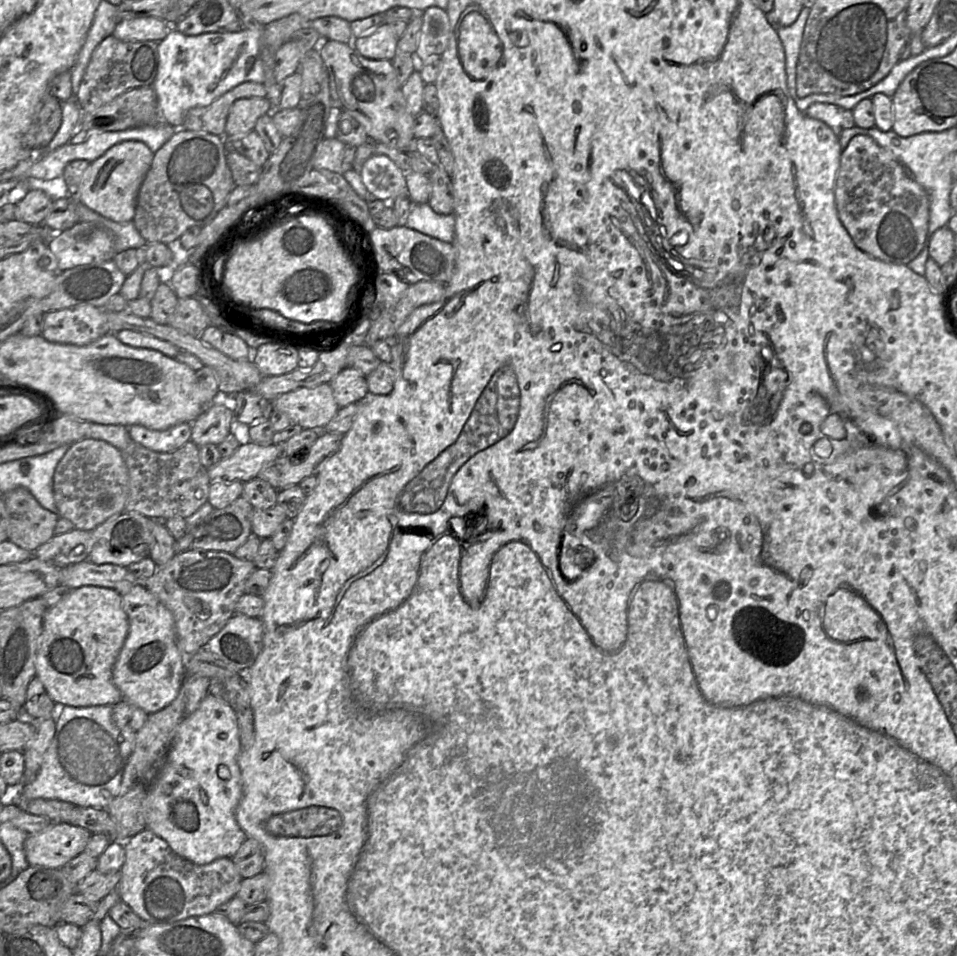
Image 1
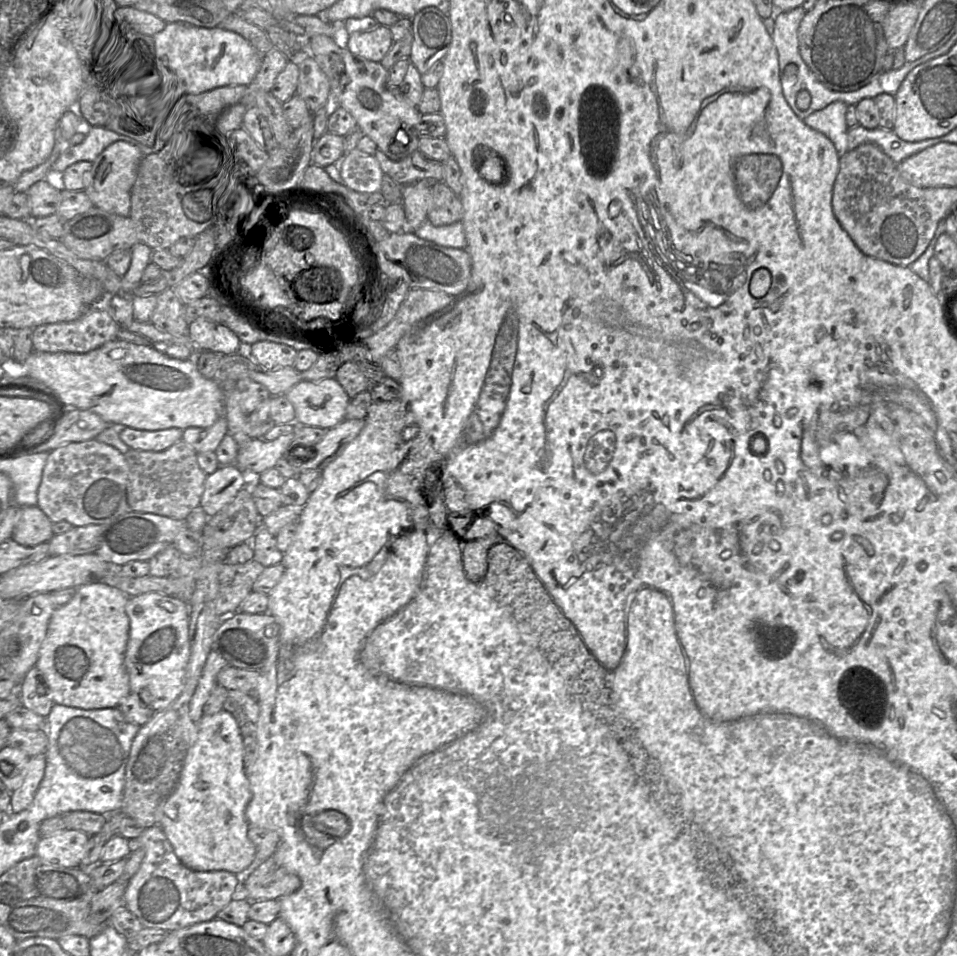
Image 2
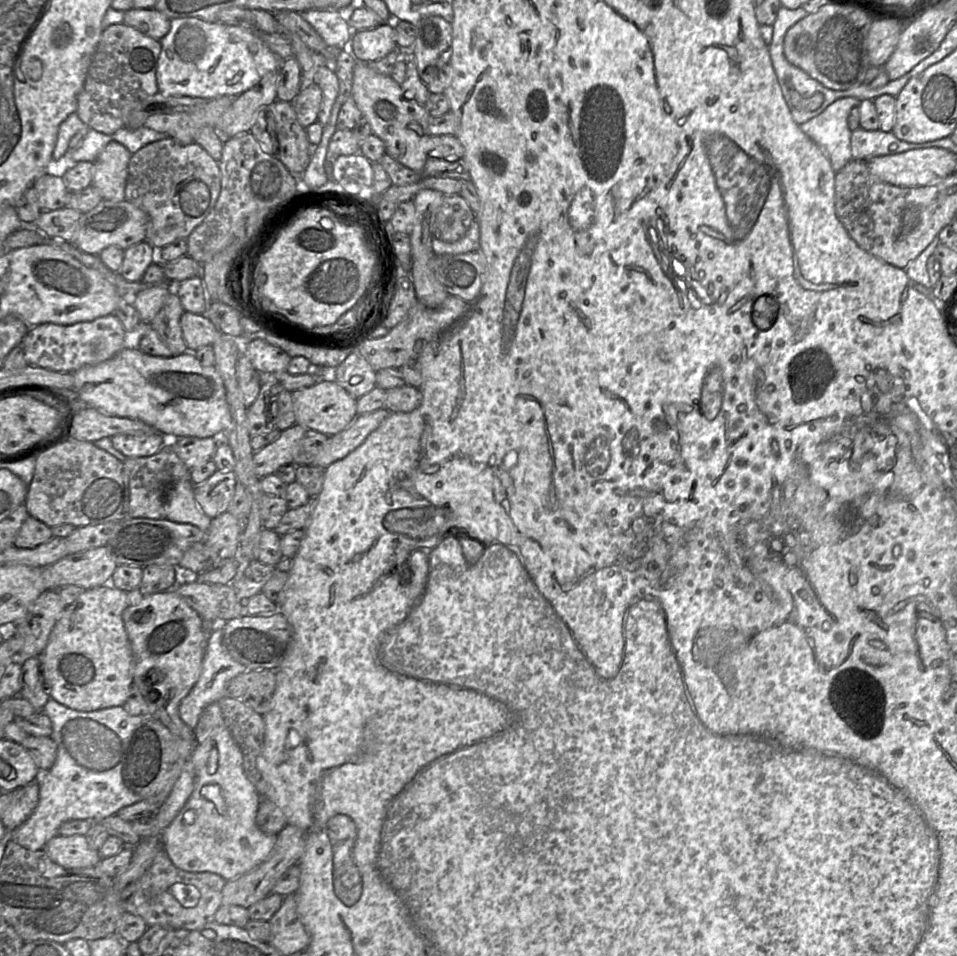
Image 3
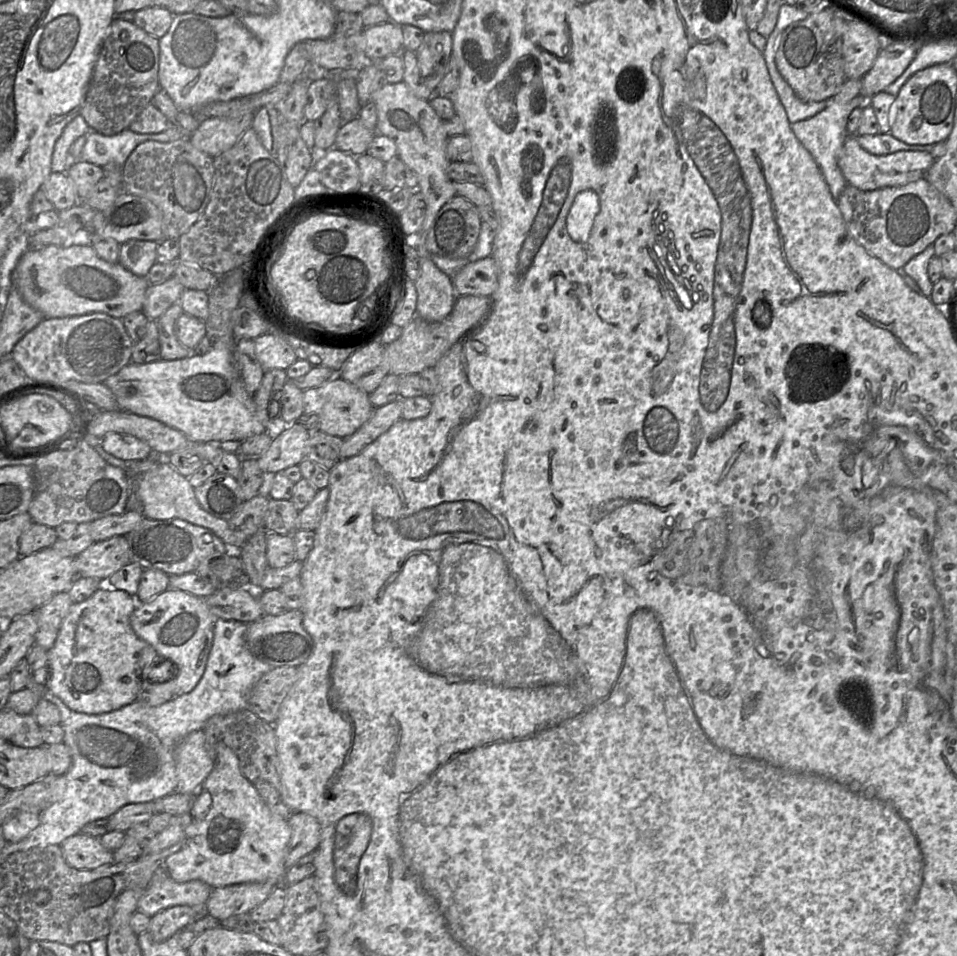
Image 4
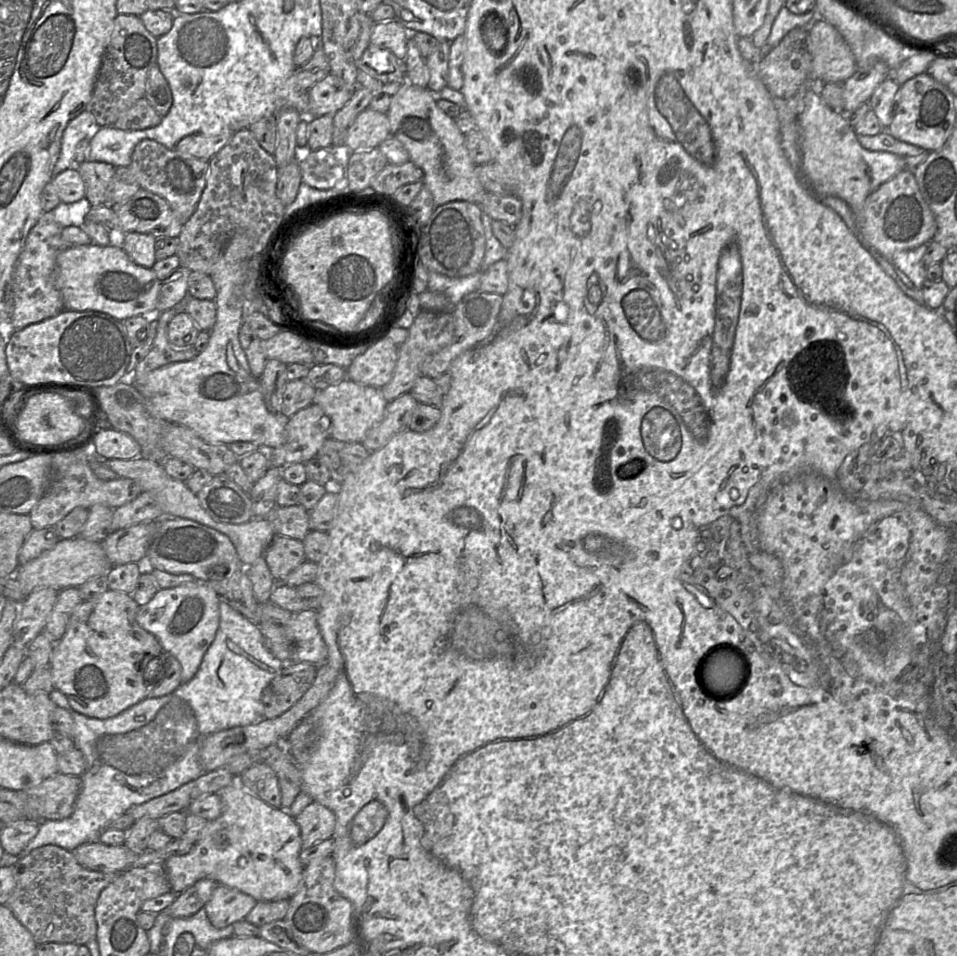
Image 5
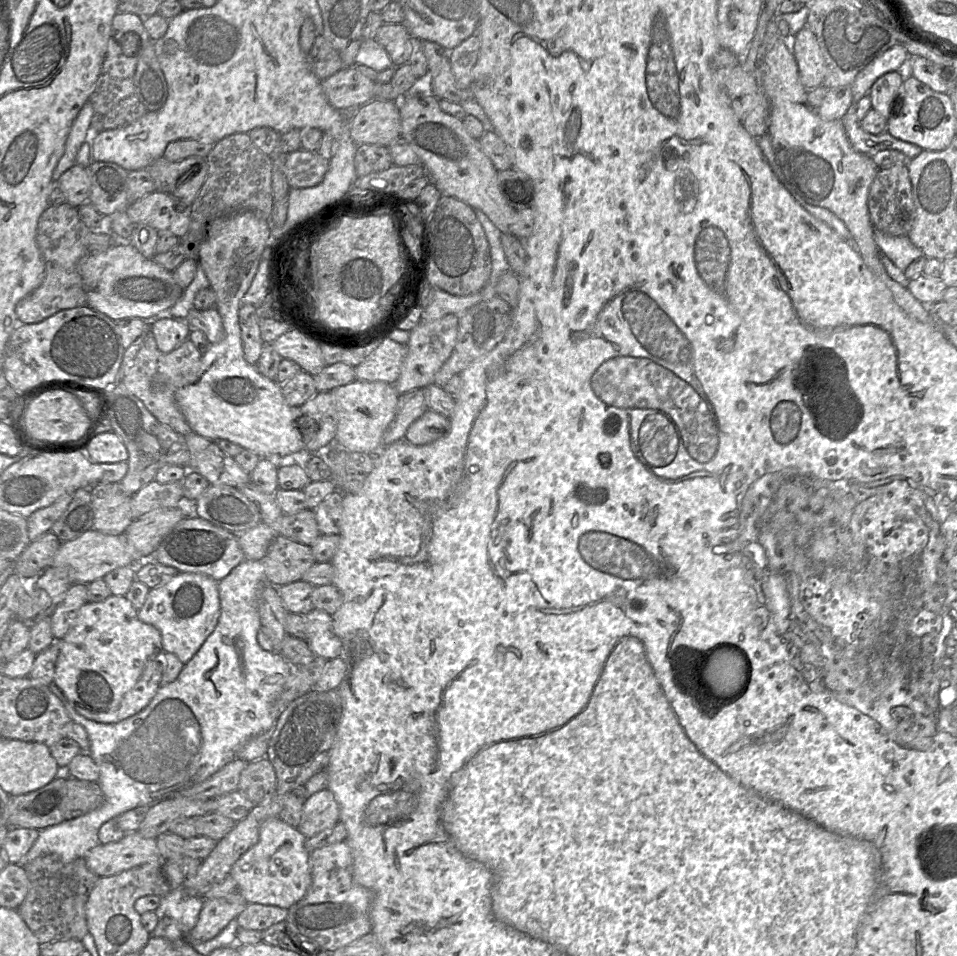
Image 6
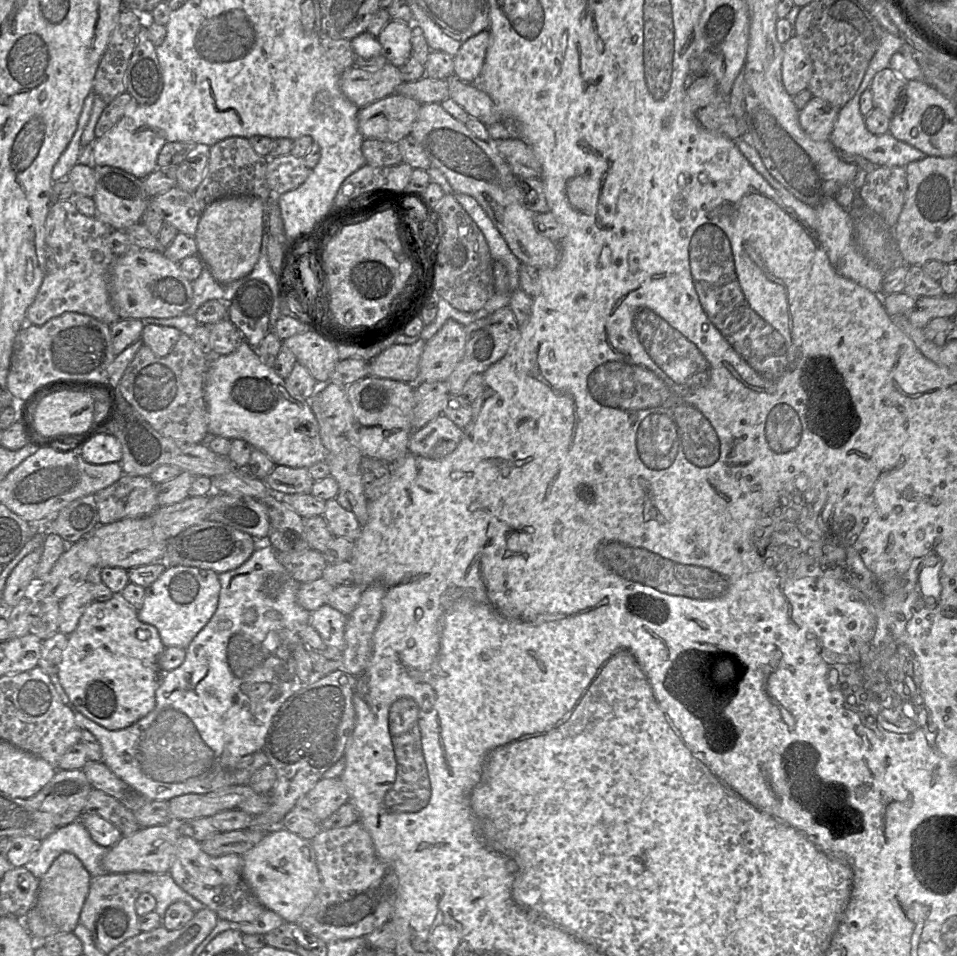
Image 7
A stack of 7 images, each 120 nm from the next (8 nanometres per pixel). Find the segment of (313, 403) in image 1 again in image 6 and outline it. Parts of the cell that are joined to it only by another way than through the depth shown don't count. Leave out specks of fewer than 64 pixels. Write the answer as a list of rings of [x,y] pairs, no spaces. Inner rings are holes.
[[[354,381],[330,391],[335,400],[337,430],[334,443],[353,452],[380,451],[384,432],[395,417],[399,393],[394,384]]]

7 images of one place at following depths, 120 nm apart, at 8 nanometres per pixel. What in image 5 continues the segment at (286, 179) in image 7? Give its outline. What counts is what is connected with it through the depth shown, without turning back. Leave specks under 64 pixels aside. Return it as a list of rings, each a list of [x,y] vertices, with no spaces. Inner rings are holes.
[[[329,148],[300,150],[298,159],[302,182],[319,190],[327,190],[344,178],[345,167]]]

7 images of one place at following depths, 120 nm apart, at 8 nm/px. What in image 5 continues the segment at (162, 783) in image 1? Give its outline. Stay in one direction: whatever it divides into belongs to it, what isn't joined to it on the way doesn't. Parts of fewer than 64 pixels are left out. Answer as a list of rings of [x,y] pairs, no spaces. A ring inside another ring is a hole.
[[[235,775],[233,783],[220,789],[216,794],[224,805],[222,814],[217,819],[208,821],[200,839],[189,853],[170,857],[164,863],[171,890],[181,893],[198,880],[208,878],[219,885],[248,894],[258,902],[289,900],[297,892],[304,871],[300,861],[300,828],[295,818],[287,810],[273,808],[246,790],[241,783],[240,775]]]

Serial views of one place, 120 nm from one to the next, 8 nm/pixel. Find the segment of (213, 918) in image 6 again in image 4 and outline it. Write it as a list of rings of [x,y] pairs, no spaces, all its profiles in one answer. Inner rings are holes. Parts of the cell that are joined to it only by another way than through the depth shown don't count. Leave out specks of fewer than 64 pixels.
[[[254,882],[215,887],[207,900],[206,909],[219,921],[249,913],[262,904],[276,886],[270,882]]]

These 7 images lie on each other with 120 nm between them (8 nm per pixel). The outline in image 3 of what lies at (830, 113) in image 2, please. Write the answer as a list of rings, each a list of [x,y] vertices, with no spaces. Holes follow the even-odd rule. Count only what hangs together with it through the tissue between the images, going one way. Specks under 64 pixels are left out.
[[[854,97],[838,99],[817,116],[799,125],[802,132],[827,155],[836,173],[853,159],[848,117],[852,108],[860,102]]]

